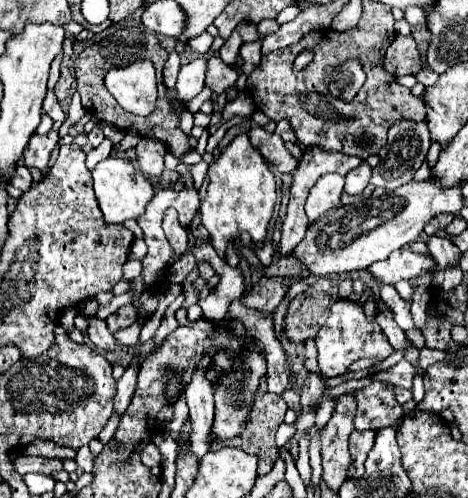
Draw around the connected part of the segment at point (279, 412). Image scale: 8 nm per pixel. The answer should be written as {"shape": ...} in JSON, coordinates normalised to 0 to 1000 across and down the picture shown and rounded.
{"shape":[[[562,791],[536,819],[536,843],[528,847],[528,859],[519,859],[519,867],[502,884],[459,884],[451,904],[511,896],[553,920],[553,956],[571,952],[592,924],[588,867],[592,855],[607,845],[613,821],[613,811],[600,795]]]}

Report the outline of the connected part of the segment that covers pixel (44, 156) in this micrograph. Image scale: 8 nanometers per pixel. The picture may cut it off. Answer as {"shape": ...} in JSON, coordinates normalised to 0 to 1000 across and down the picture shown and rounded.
{"shape":[[[105,261],[96,273],[75,269],[49,309],[49,325],[58,337],[79,337],[83,345],[96,345],[109,321],[109,305],[126,285],[122,261]]]}

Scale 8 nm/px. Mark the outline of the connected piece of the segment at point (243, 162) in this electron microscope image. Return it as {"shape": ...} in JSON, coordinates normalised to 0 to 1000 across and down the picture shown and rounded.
{"shape":[[[528,269],[502,273],[502,281],[464,313],[459,329],[447,333],[447,357],[442,398],[429,410],[429,438],[464,510],[485,518],[485,498],[502,466],[532,466],[541,486],[566,482],[592,402],[588,353],[553,301],[536,293]]]}

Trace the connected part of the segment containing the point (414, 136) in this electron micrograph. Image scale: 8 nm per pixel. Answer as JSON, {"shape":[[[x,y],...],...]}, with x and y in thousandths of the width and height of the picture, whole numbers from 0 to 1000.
{"shape":[[[857,241],[853,249],[844,249],[831,261],[831,281],[827,289],[814,297],[810,309],[810,333],[797,337],[797,353],[793,353],[793,369],[806,378],[823,378],[823,382],[840,382],[853,378],[870,365],[878,365],[882,345],[904,329],[908,309],[917,301],[917,265],[908,245],[878,245],[878,241]]]}

